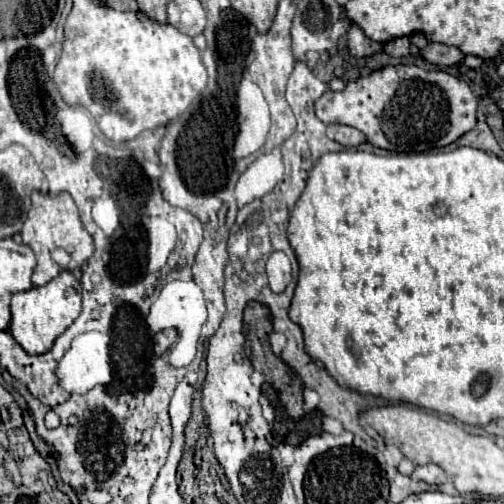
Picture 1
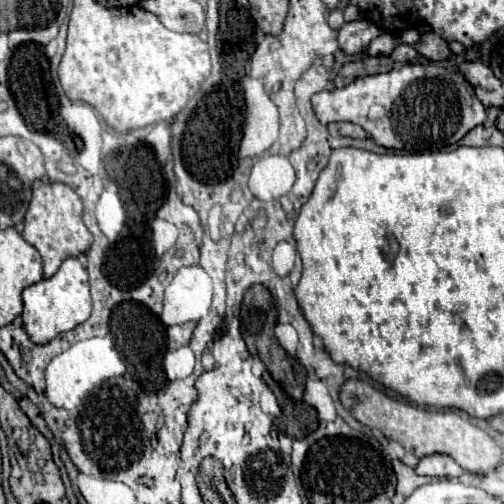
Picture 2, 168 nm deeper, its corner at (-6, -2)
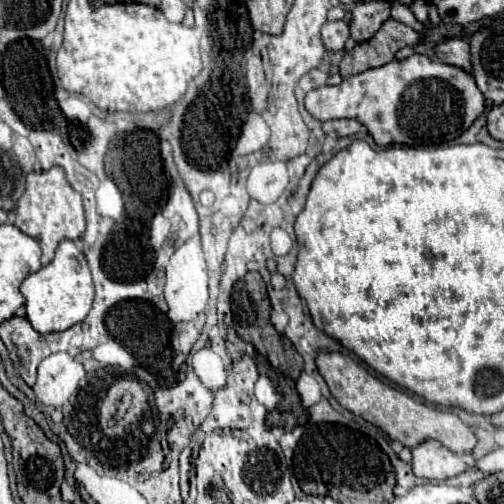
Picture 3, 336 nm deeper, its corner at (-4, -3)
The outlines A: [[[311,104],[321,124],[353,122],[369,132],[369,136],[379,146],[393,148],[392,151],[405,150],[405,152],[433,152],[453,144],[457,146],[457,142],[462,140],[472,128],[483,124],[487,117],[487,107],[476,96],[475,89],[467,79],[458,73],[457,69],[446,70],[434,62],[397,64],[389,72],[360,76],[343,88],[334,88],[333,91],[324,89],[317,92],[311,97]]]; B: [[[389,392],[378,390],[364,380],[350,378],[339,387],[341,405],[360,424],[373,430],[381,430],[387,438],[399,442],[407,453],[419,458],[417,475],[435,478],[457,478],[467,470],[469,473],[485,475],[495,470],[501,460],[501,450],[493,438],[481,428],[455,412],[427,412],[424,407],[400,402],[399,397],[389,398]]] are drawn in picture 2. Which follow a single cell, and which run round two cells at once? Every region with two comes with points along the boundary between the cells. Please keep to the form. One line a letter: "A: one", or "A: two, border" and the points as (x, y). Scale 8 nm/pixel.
A: one
B: two, border (419, 458), (435, 452), (447, 453), (464, 470)

